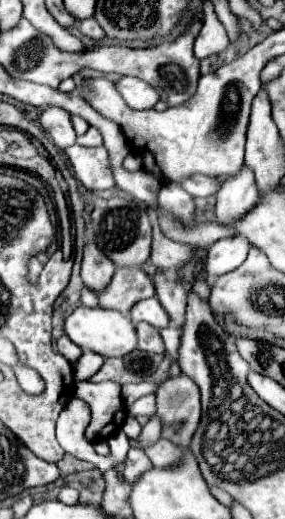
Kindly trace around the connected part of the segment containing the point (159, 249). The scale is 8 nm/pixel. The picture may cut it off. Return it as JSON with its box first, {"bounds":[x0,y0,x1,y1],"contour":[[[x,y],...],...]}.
{"bounds":[148,210,195,272],"contour":[[[148,210],[148,216],[150,216],[150,222],[152,222],[152,228],[154,228],[154,242],[152,242],[152,256],[150,256],[150,262],[162,270],[168,270],[168,272],[176,272],[180,270],[192,256],[192,252],[195,248],[188,246],[188,244],[180,244],[180,242],[174,242],[170,238],[166,238],[160,228],[158,228],[158,222],[156,222],[156,212],[154,210]]]}

